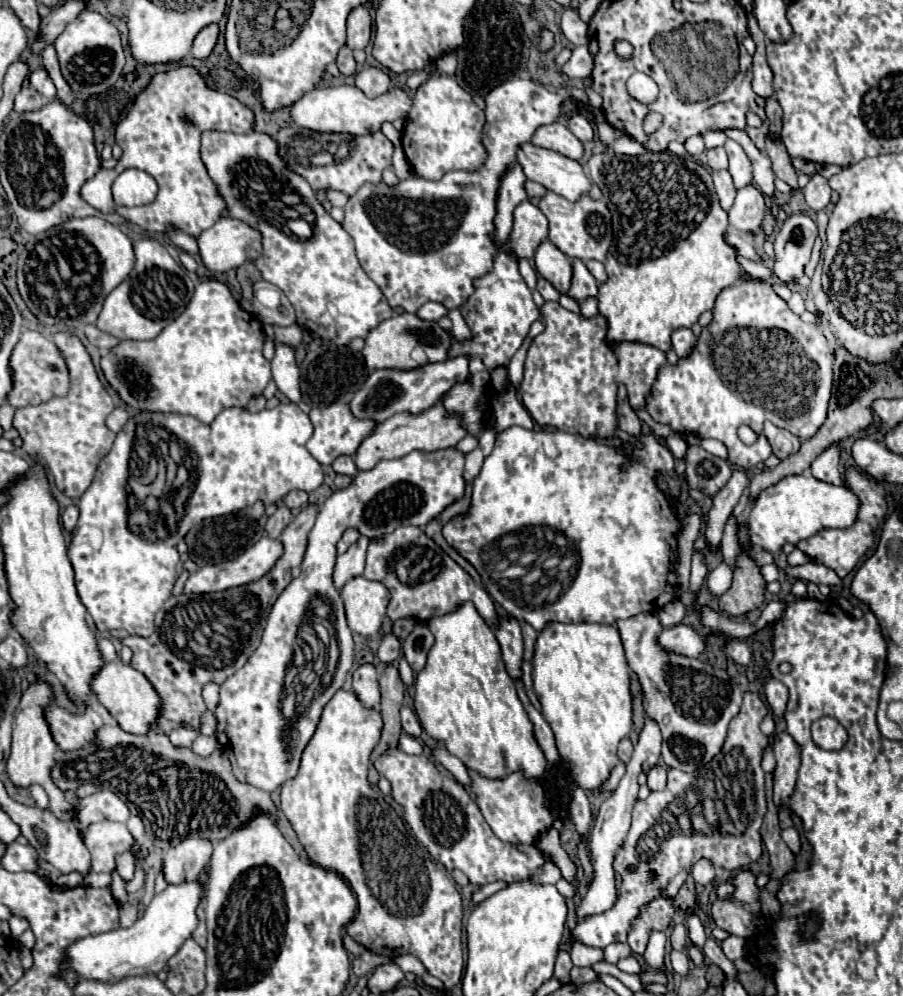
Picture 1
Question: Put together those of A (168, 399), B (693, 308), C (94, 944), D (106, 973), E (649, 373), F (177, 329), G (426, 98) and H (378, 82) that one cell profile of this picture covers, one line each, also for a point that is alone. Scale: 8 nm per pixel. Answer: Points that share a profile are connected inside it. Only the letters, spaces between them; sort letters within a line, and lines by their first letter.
A F
B
C D
E
G
H

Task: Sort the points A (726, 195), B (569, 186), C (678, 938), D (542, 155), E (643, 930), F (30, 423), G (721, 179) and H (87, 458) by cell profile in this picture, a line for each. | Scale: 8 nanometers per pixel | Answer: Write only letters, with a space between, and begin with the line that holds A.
A G
B D
C
E
F H

